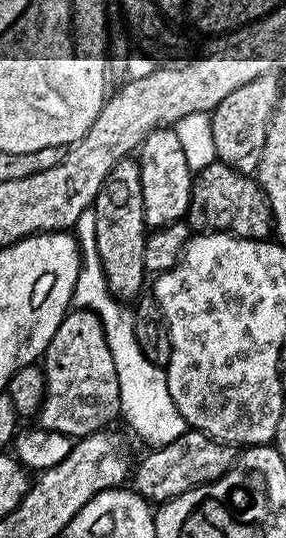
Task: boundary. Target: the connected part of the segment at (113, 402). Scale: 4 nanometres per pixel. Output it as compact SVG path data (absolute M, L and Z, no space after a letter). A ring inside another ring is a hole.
M69 309L64 315L58 332L50 340L42 355L44 372L44 403L38 411L39 425L46 430L62 432L73 440L85 438L87 434L97 434L99 430L111 427L112 421L120 418L120 393L118 392L118 372L114 368L114 356L106 344L100 318L92 310Z

